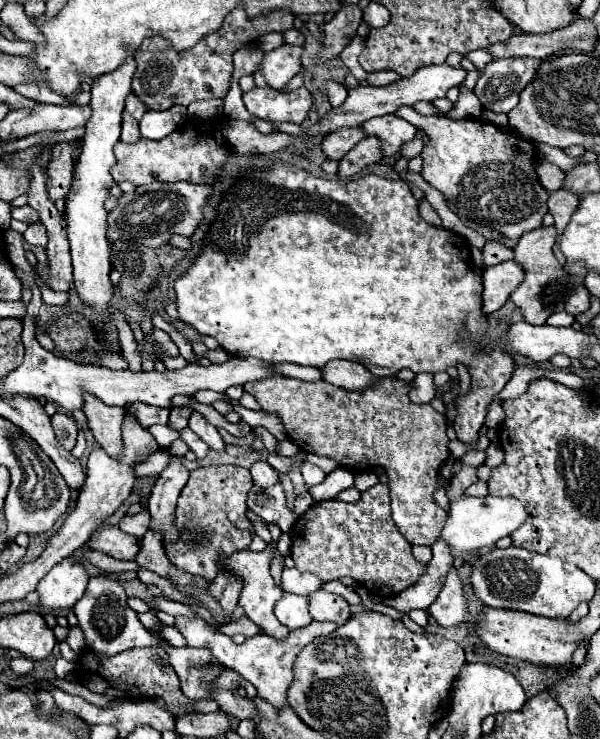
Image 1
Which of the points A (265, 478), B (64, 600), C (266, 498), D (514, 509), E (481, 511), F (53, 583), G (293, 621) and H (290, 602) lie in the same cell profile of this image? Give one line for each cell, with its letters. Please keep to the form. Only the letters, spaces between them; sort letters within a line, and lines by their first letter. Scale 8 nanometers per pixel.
A
B F
C
D E
G H

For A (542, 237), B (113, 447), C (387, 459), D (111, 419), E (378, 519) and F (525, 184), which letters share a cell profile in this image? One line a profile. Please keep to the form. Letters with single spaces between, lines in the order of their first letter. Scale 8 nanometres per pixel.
A
B D
C
E
F

